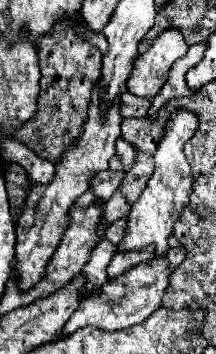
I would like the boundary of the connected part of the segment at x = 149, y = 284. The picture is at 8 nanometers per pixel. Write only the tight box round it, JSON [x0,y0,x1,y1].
[63,257,169,337]

